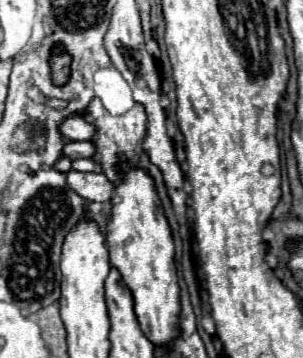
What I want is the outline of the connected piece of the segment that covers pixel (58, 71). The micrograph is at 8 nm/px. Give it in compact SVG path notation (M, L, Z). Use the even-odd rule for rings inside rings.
M63 44L53 46L53 52L49 56L49 66L51 66L51 76L53 76L53 84L61 86L69 82L69 72L71 72L71 56L65 52Z

